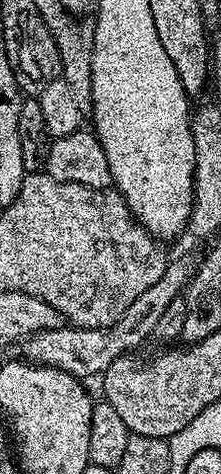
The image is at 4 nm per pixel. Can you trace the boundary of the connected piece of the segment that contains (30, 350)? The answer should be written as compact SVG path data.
M172 259L168 263L165 274L161 274L161 278L157 278L157 282L153 282L153 286L149 286L149 290L144 290L133 301L133 306L129 306L129 310L125 310L125 314L121 314L121 318L112 328L60 326L53 330L38 332L22 341L22 359L44 368L65 370L70 376L102 377L104 370L114 360L134 353L136 351L134 348L139 348L146 340L152 339L153 326L157 326L161 314L165 314L165 310L169 310L169 302L180 299L186 293L187 286L191 283L192 276L195 275L195 270L194 263Z

